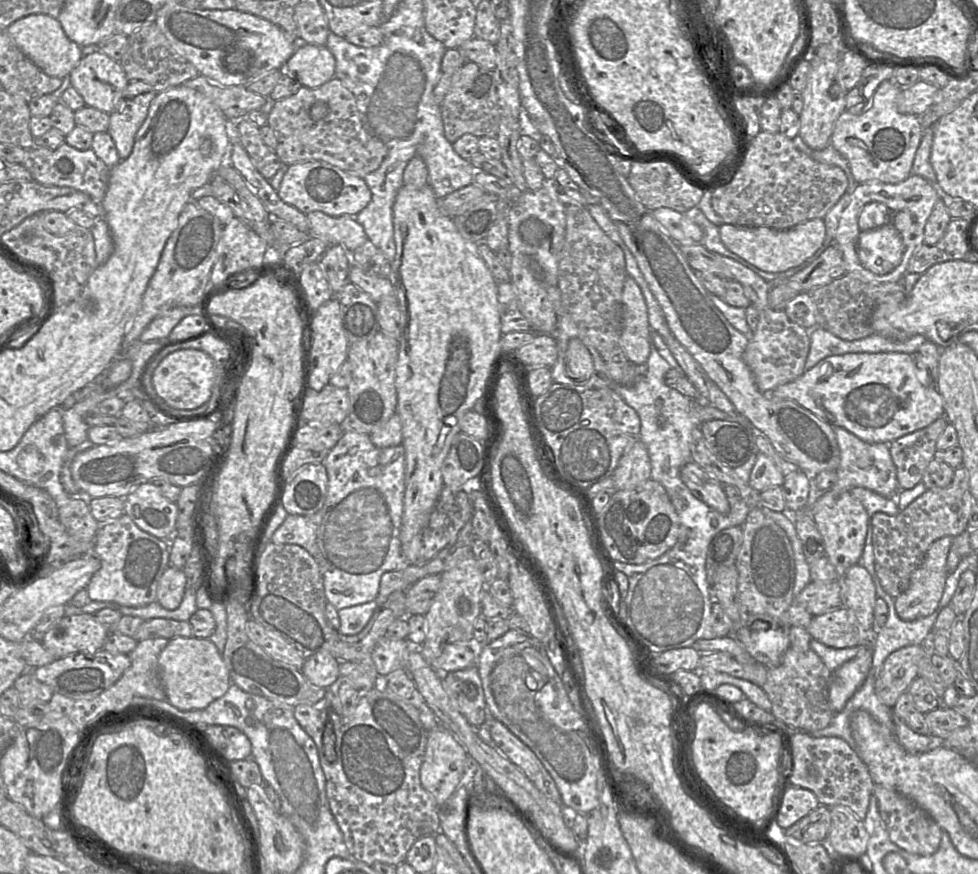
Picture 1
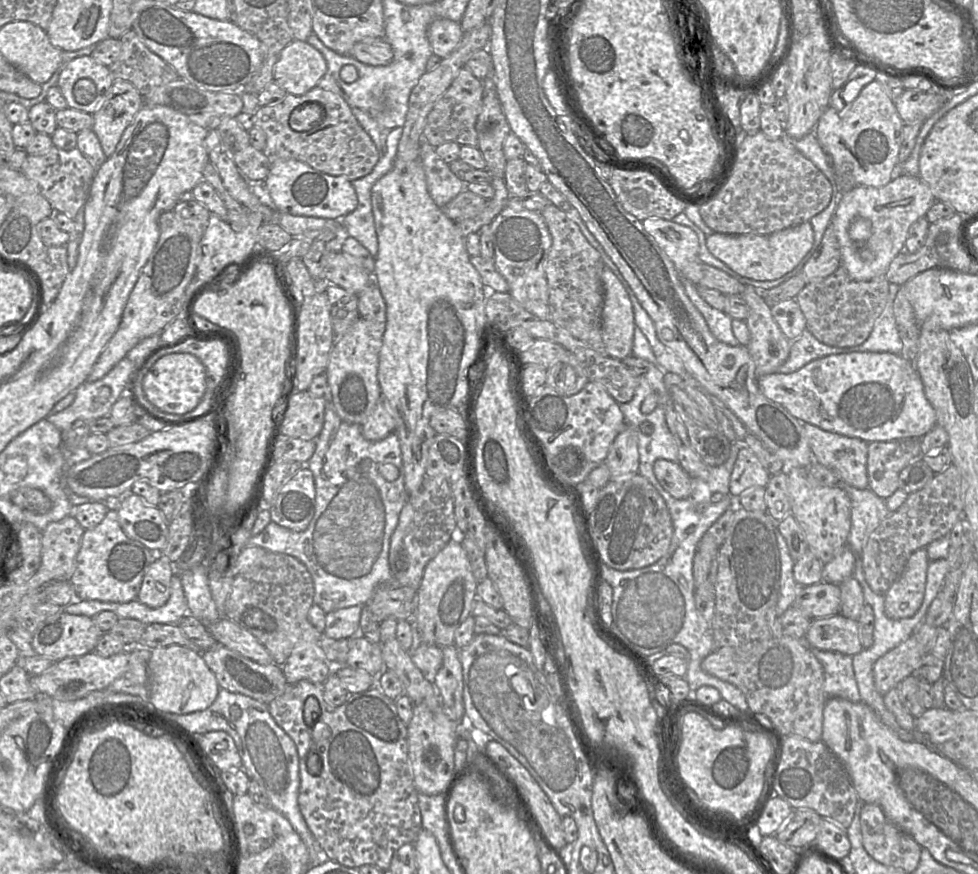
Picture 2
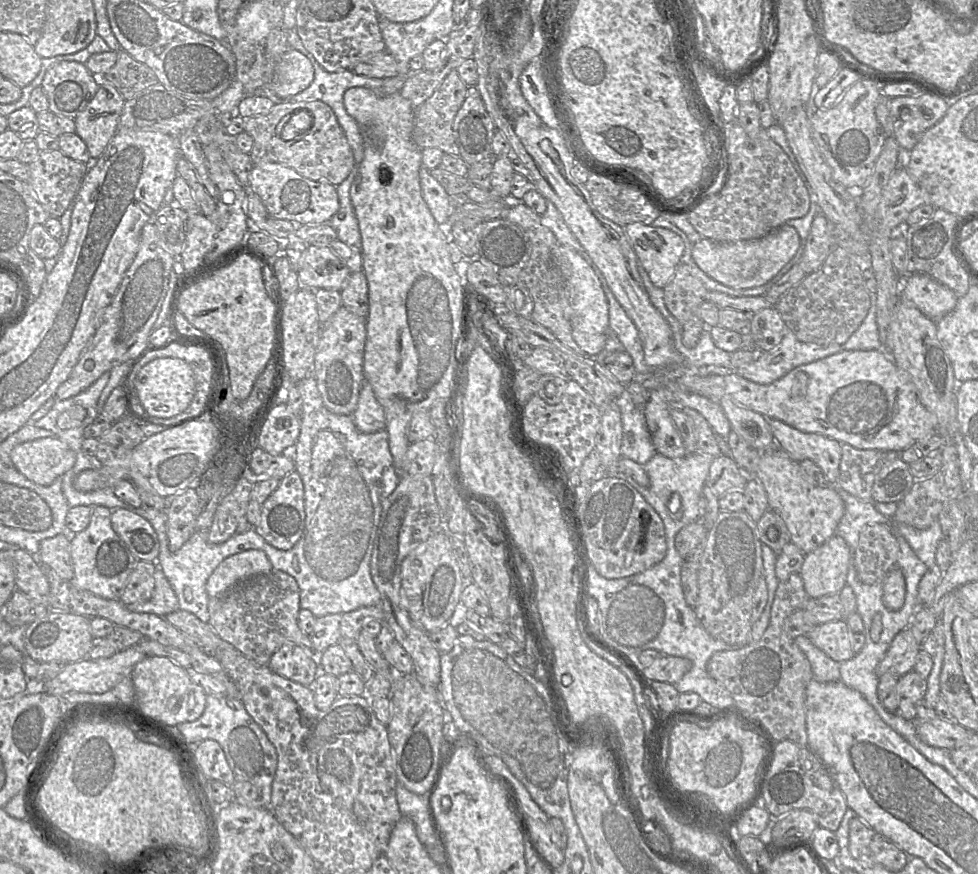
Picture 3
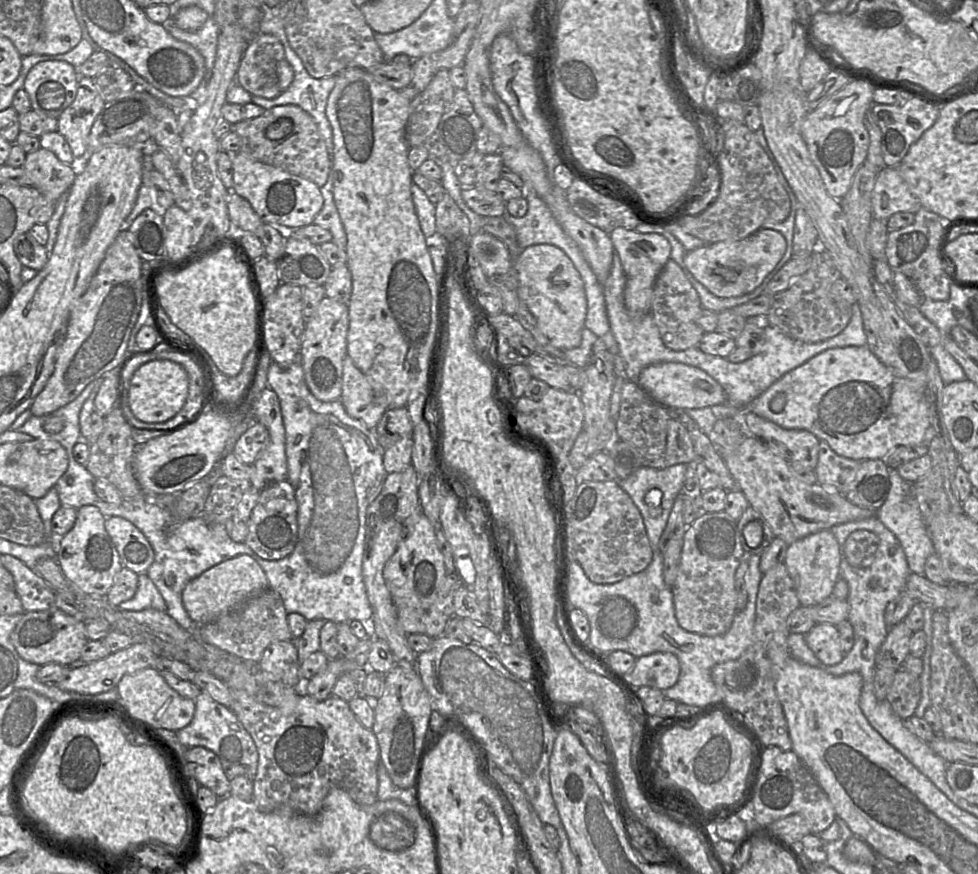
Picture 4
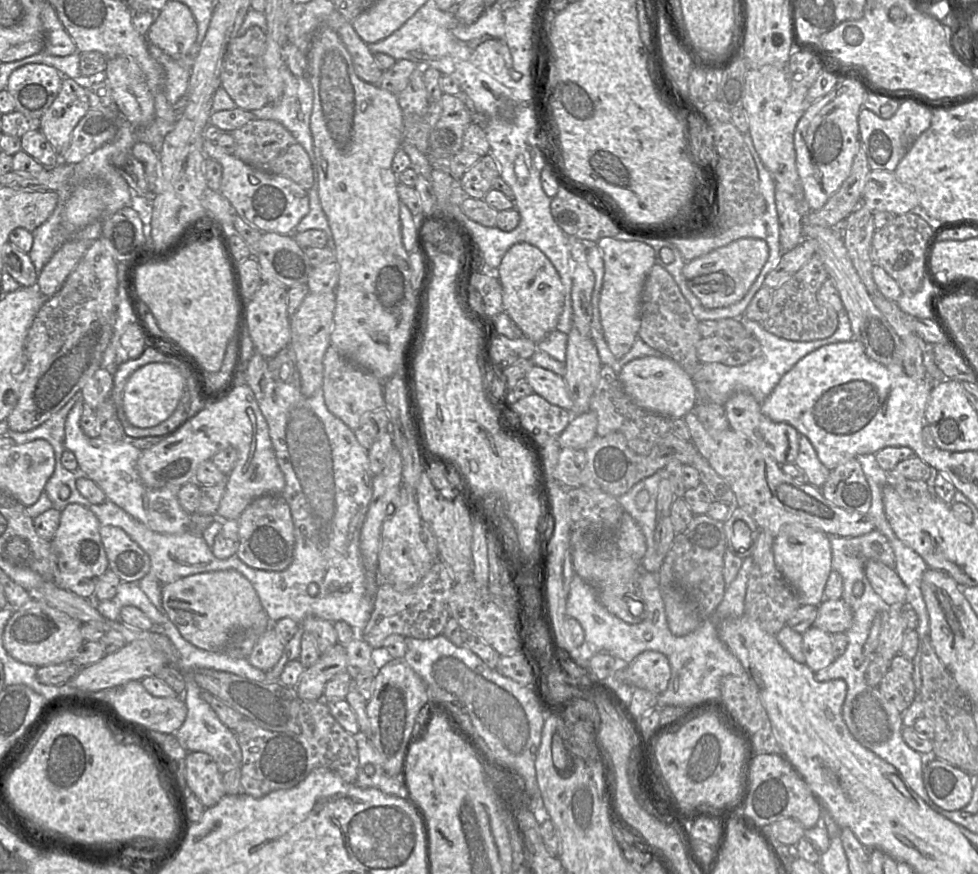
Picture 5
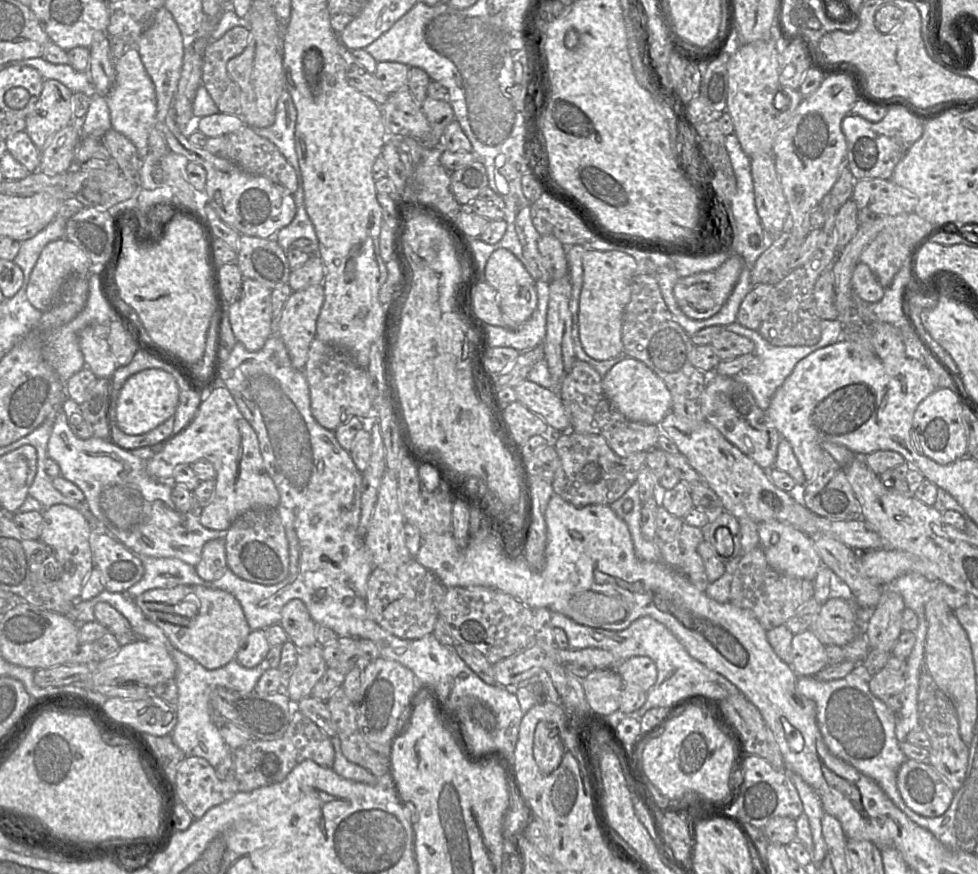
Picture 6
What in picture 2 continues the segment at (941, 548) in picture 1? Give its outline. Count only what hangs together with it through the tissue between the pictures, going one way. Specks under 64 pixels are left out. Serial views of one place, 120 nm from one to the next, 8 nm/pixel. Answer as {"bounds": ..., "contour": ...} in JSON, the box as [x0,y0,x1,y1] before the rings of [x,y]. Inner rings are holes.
{"bounds":[884,548,929,619],"contour":[[[925,548],[911,554],[900,577],[884,594],[888,617],[902,619],[917,613],[924,599],[929,563]]]}

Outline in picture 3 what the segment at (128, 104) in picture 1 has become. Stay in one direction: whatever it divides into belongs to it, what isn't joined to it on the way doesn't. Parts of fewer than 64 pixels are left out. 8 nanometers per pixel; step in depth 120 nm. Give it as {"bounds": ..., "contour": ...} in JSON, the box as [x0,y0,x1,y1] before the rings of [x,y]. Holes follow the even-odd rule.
{"bounds":[74,83,125,159],"contour":[[[101,83],[94,97],[74,118],[75,133],[85,142],[91,159],[97,159],[119,131],[125,100],[112,85]]]}

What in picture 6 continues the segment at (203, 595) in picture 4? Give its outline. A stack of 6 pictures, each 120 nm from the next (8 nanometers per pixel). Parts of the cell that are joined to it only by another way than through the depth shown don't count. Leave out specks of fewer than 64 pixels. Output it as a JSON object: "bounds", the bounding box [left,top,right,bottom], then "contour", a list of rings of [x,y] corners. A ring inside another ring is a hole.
{"bounds":[133,585,251,670],"contour":[[[178,585],[173,588],[154,588],[133,598],[143,614],[163,630],[170,642],[204,668],[212,670],[226,665],[251,632],[239,601],[229,592],[206,585]]]}

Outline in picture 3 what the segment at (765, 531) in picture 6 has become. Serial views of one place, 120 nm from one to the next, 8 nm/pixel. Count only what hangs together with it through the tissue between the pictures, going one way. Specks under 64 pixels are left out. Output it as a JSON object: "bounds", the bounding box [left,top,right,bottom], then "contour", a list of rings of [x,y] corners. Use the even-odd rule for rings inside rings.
{"bounds":[799,535,852,598],"contour":[[[838,535],[806,553],[799,575],[809,598],[838,593],[846,585],[851,557],[852,550]]]}

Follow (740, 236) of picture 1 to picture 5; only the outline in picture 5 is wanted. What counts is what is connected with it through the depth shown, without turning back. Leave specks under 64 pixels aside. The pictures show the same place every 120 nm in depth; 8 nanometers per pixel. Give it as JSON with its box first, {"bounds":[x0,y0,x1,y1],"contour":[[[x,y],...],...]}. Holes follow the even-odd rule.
{"bounds":[682,238,769,309],"contour":[[[742,238],[702,257],[685,262],[682,273],[691,292],[707,309],[731,306],[749,292],[769,257],[767,242],[757,238]]]}

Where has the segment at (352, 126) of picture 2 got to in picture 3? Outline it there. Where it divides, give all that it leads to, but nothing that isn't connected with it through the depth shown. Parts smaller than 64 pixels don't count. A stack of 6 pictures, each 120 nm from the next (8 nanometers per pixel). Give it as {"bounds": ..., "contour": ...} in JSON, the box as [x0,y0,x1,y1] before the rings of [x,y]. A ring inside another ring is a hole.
{"bounds":[243,100,354,186],"contour":[[[320,100],[275,103],[268,113],[245,118],[243,131],[253,138],[253,147],[249,152],[253,164],[276,162],[292,168],[310,180],[327,182],[334,186],[342,183],[353,170],[354,158],[346,134],[332,108]],[[298,110],[309,111],[313,122],[298,136],[285,141],[276,134],[276,127],[285,115]]]}

